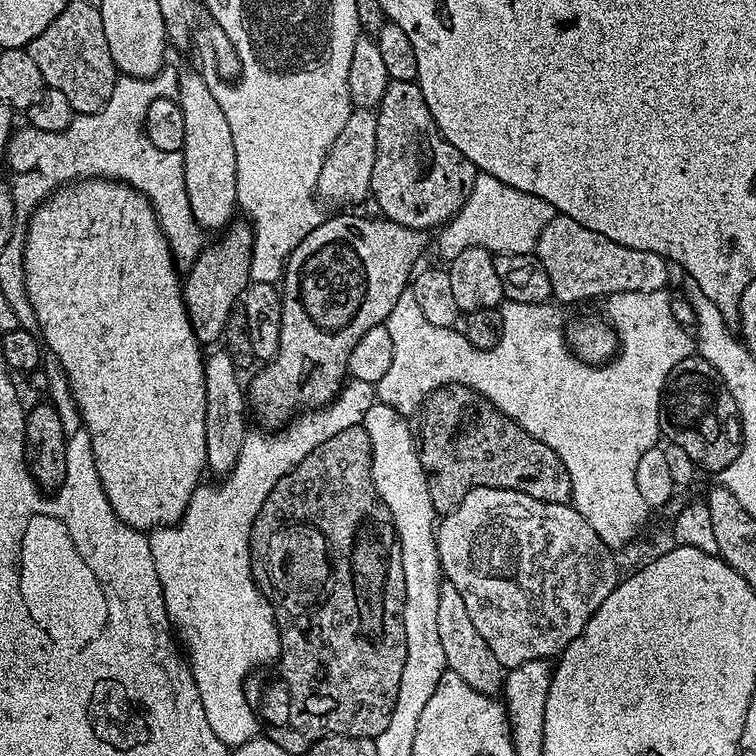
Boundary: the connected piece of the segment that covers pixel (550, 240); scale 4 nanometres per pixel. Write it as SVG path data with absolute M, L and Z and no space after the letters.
M563 214L553 217L544 228L536 254L550 277L553 299L559 303L570 304L598 296L607 298L614 292L649 292L669 287L670 264L663 256L650 250L621 248L602 233L590 231Z

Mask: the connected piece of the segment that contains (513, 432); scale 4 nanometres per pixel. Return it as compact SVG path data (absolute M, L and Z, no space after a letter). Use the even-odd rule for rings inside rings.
M447 384L438 390L434 390L424 399L424 403L421 404L418 419L420 419L420 428L418 424L420 461L424 467L424 471L428 474L430 502L434 506L434 510L437 514L447 514L454 511L462 502L462 498L466 498L466 494L470 494L470 490L474 490L475 488L509 488L515 492L526 494L530 498L538 498L547 504L566 504L571 501L572 487L570 486L570 474L566 474L566 466L562 462L562 458L558 458L558 454L554 454L554 450L550 450L550 446L546 446L546 442L542 442L538 438L526 434L526 430L522 430L522 426L518 426L514 423L505 412L499 412L498 409L492 405L490 400L485 396L478 395L474 389L467 388L461 384Z

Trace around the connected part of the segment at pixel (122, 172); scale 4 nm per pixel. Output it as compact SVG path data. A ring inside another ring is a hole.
M73 123L64 132L47 132L24 126L21 132L20 129L13 131L12 138L8 141L6 159L8 159L6 180L17 202L24 200L43 202L49 199L53 192L73 182L89 178L118 180L148 197L149 204L156 212L156 219L160 222L160 231L167 238L168 247L172 249L173 257L181 269L190 269L201 254L202 229L190 210L184 181L184 157L180 152L167 153L152 146L144 135L144 128L80 128Z

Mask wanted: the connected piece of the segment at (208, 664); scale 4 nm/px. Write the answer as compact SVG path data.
M349 379L347 383L341 387L339 394L334 397L330 403L325 404L323 408L301 411L295 419L283 425L283 428L285 427L284 432L276 432L280 430L260 430L264 432L256 432L256 430L249 431L246 442L238 454L238 462L232 467L232 471L229 472L227 476L223 477L219 482L216 482L220 484L201 483L194 490L194 494L190 498L190 502L186 506L186 510L182 514L180 521L178 521L175 526L153 528L148 536L148 541L150 542L150 558L154 558L154 570L158 570L158 582L164 591L164 601L166 602L168 618L172 622L173 629L178 633L179 643L186 653L188 667L192 669L192 677L198 686L198 694L202 698L202 710L206 710L206 722L210 722L210 730L214 730L214 734L218 734L220 741L228 745L229 749L236 748L240 744L245 744L246 741L251 740L258 732L258 717L256 711L250 706L250 702L244 693L244 686L248 677L257 671L256 667L258 667L259 664L269 664L269 666L272 666L275 665L280 658L280 631L276 625L276 615L272 613L270 602L261 594L260 589L256 587L256 580L252 576L250 534L252 533L254 522L258 518L258 514L262 510L262 506L266 502L270 490L274 490L274 486L278 486L278 482L286 474L290 474L290 470L297 468L306 458L306 454L310 454L310 450L322 446L322 442L327 442L329 438L334 438L334 434L338 434L342 430L361 427L364 422L366 410L370 410L370 406L375 403L377 403L375 384Z

